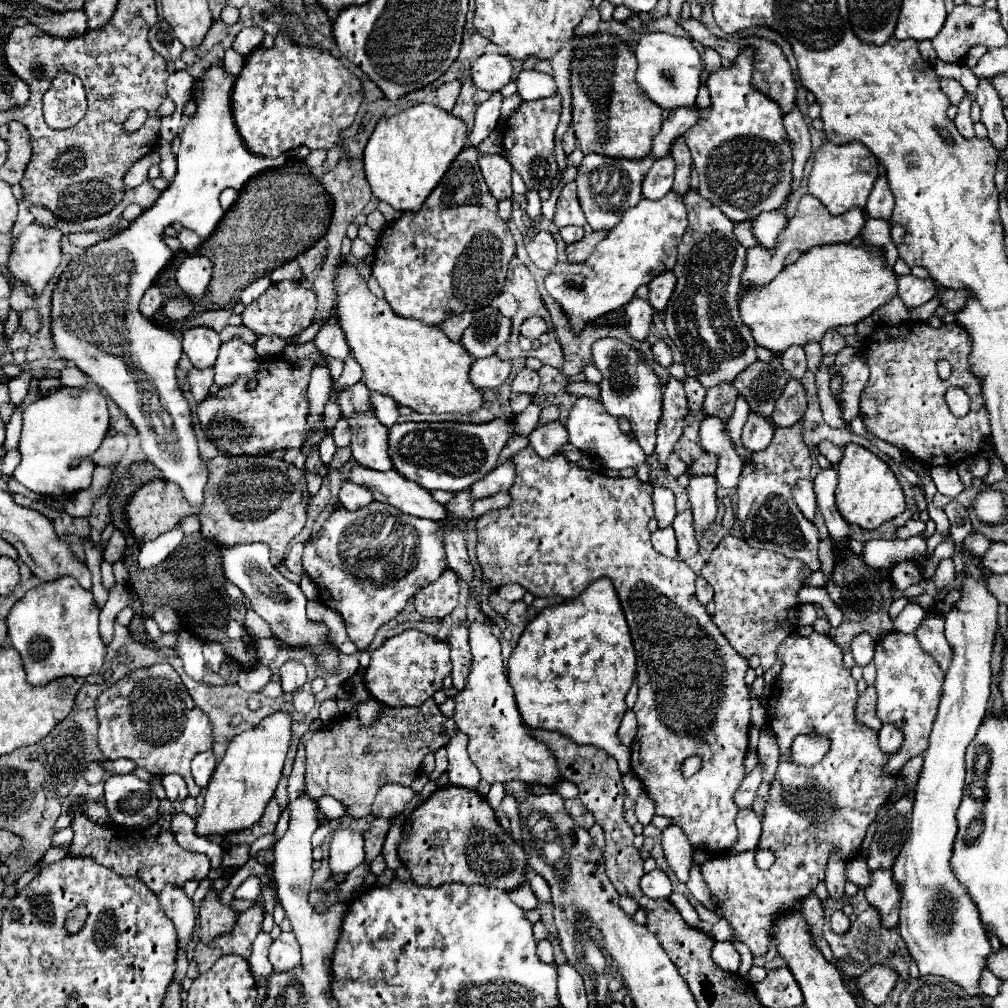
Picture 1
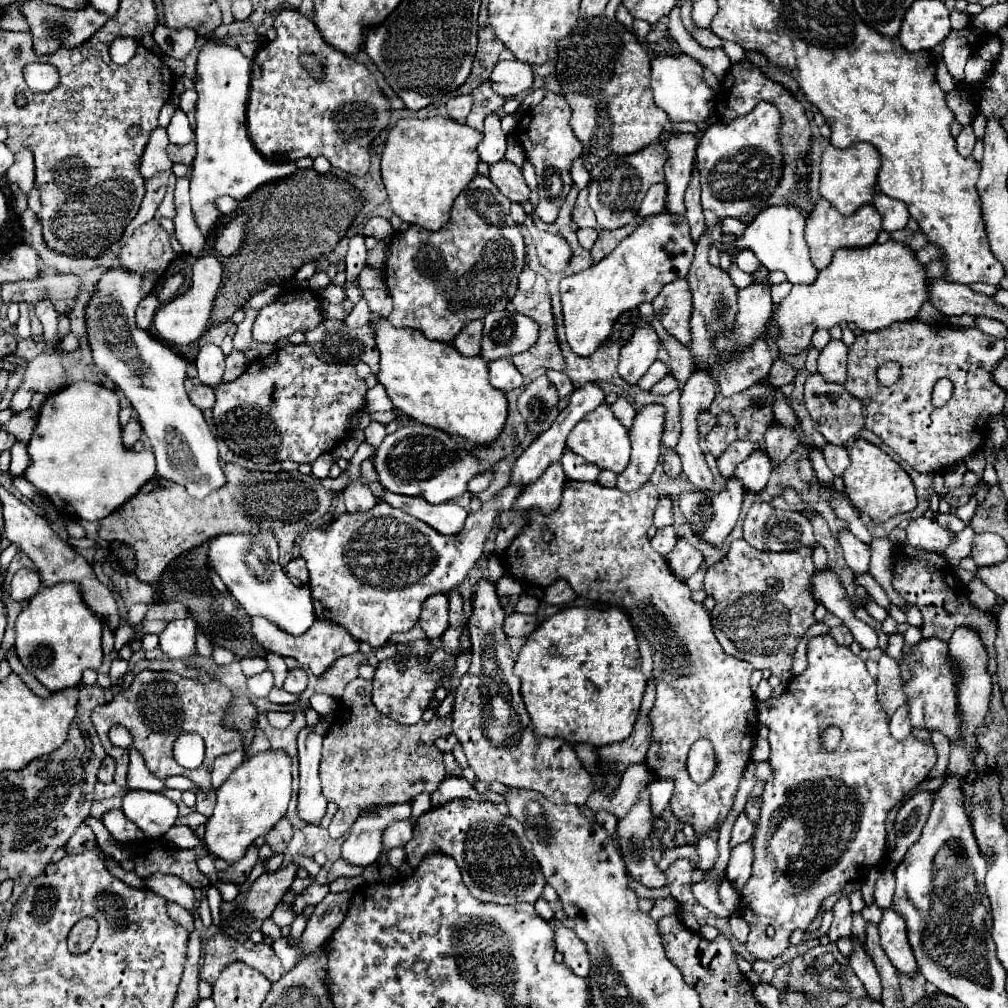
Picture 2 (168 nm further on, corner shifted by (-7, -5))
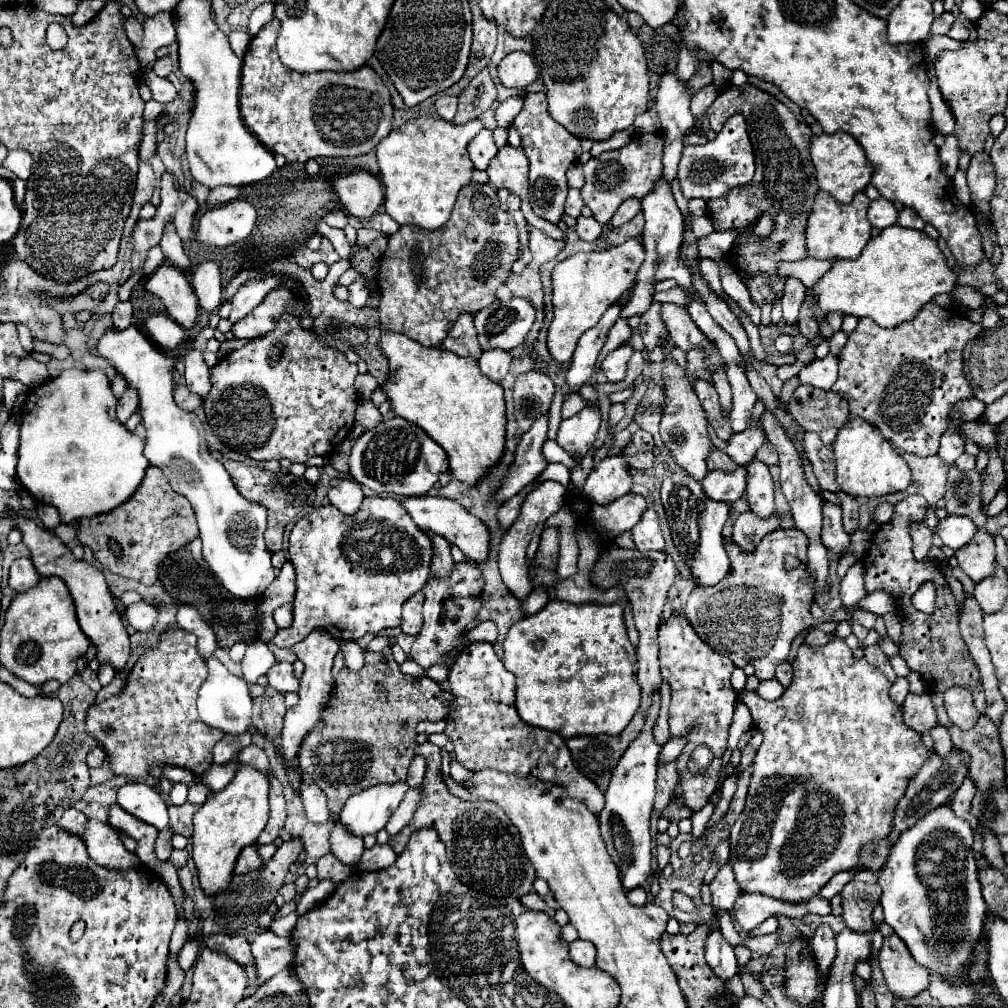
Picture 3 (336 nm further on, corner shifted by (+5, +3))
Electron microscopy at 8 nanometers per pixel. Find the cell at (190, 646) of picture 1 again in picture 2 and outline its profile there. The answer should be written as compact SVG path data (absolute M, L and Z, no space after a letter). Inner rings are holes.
M192 617L168 621L158 637L162 651L172 659L190 659L196 653L196 621Z

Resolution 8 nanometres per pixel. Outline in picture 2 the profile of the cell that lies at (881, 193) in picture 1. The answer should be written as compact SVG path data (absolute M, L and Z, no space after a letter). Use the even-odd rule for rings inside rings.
M878 193L874 197L874 207L882 215L882 229L884 231L892 233L892 231L898 231L898 229L906 227L910 215L908 215L908 209L902 201L896 201L896 199L886 197L884 193Z

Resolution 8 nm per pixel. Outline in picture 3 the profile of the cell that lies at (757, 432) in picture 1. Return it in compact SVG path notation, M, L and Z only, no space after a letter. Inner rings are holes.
M738 465L734 469L734 473L724 473L724 471L710 471L704 481L704 493L714 499L714 501L726 501L726 503L734 503L736 499L740 499L744 495L746 489L746 479L748 479L748 471L744 465Z

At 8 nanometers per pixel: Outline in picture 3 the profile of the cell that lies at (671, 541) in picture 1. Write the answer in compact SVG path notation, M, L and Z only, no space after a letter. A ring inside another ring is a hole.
M648 509L644 517L638 521L638 525L632 529L636 549L650 551L650 549L664 549L664 537L660 531L660 521L654 509Z

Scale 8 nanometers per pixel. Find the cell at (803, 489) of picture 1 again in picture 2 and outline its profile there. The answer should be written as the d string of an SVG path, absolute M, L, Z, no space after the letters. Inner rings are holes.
M800 459L798 461L798 475L802 477L802 479L806 479L806 481L814 481L814 467L812 467L812 463L810 463L810 459Z

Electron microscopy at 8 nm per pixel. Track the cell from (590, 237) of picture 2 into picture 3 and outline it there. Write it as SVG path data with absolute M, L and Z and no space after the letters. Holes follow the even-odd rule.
M578 217L578 225L576 225L576 233L580 239L584 241L596 241L596 237L600 237L602 233L602 225L596 223L596 219L592 217Z

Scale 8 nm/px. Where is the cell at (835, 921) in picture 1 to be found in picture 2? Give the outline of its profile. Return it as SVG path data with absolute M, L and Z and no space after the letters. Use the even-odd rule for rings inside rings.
M852 937L856 951L854 955L848 959L850 967L854 969L854 973L858 975L858 979L864 983L868 997L872 1001L880 1001L882 999L882 985L880 985L880 975L876 973L876 967L872 965L872 959L868 959L868 955L864 953L864 947L858 943L856 937Z

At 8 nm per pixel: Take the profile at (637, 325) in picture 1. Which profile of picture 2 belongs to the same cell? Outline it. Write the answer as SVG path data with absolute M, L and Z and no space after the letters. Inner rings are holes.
M642 323L636 327L630 343L622 347L620 351L620 361L618 361L618 373L624 377L626 383L634 385L646 369L656 361L656 353L660 347L660 339L652 325Z

